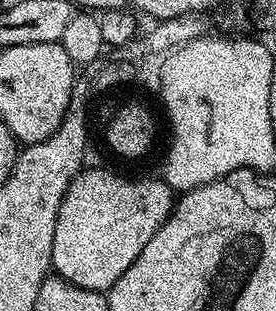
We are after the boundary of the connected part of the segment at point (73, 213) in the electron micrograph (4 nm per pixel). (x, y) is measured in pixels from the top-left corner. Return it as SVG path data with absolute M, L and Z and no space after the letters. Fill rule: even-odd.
M89 168L77 173L69 184L67 194L61 199L59 214L55 222L55 242L51 268L62 280L71 282L80 288L104 293L112 288L123 270L139 258L139 250L151 242L155 230L173 213L175 193L164 179L128 180L117 172L108 172L105 168Z

